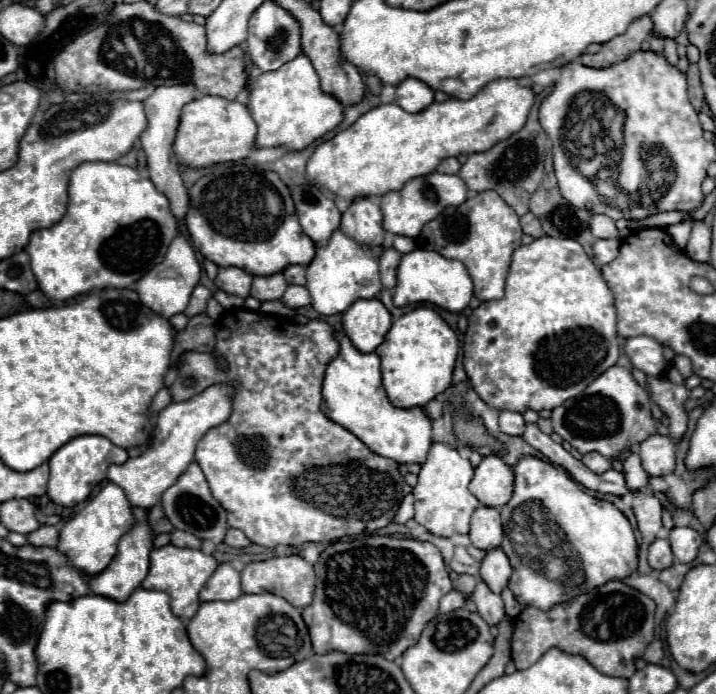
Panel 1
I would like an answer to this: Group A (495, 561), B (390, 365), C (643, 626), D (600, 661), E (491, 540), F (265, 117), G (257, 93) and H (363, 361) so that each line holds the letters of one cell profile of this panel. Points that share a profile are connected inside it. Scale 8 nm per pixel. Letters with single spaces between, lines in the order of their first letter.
A
B
C D
E
F G
H

